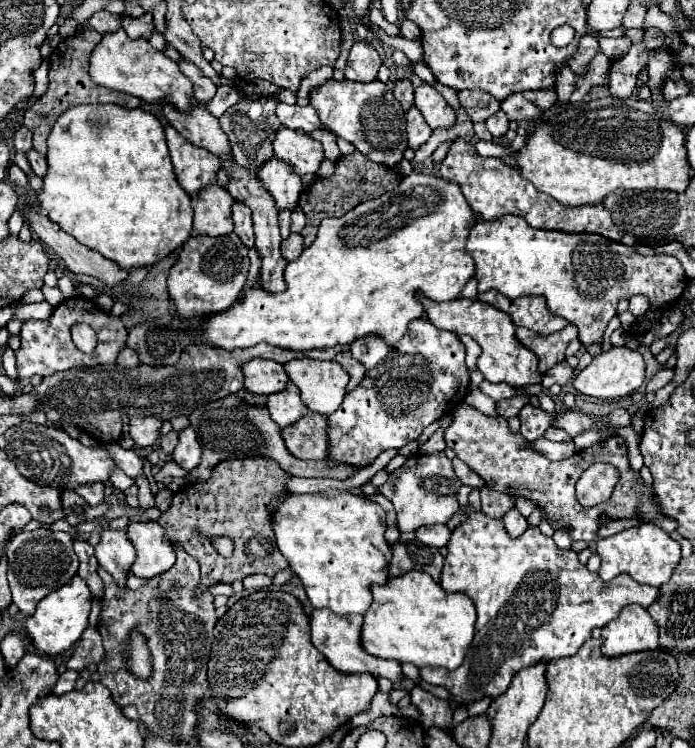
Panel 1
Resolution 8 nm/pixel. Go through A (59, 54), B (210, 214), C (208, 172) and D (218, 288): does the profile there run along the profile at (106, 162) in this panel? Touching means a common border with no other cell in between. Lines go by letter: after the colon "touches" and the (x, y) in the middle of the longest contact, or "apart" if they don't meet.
A: touches (82, 104)
B: touches (193, 215)
C: touches (173, 166)
D: touches (185, 241)

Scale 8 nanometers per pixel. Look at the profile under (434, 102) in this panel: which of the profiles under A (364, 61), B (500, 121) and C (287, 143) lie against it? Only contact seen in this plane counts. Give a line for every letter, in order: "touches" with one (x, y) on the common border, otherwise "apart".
A: apart
B: apart
C: apart

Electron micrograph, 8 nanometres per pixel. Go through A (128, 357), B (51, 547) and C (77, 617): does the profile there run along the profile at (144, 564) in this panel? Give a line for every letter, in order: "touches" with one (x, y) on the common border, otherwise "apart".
A: apart
B: apart
C: apart

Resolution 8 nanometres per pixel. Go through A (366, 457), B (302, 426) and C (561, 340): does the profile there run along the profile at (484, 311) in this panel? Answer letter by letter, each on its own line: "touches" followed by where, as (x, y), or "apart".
A: touches (440, 328)
B: apart
C: touches (529, 350)

